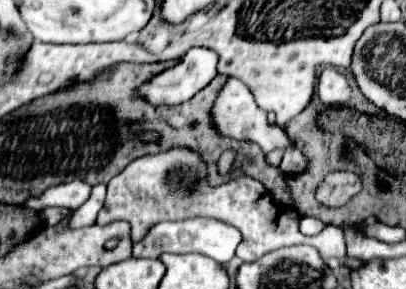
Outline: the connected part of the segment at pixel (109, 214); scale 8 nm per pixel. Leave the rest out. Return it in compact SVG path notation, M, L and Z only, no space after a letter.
M173 147L155 155L143 155L131 161L107 183L107 199L99 211L97 225L107 225L113 221L127 221L131 225L133 241L141 241L147 229L161 221L181 221L189 217L213 217L225 223L235 225L243 233L239 247L241 261L255 261L271 249L287 245L315 245L321 257L345 257L345 239L343 229L327 225L319 235L307 237L299 231L301 217L289 217L287 209L277 203L257 203L261 197L267 197L269 191L263 183L245 173L235 176L232 181L211 187L207 181L207 169L201 155L189 147Z

